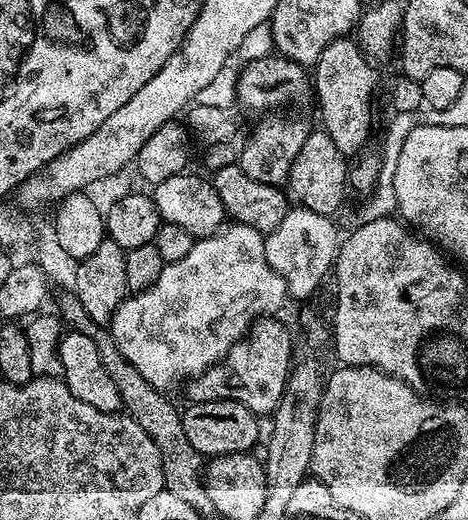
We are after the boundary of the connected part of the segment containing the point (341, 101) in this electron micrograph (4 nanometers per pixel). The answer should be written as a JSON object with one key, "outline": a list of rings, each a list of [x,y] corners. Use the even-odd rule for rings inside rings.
{"outline":[[[354,37],[334,39],[312,64],[312,91],[314,87],[318,94],[321,126],[328,137],[332,137],[339,153],[347,157],[357,156],[369,144],[366,142],[370,139],[370,106],[374,103],[374,86],[378,83],[374,67]]]}

